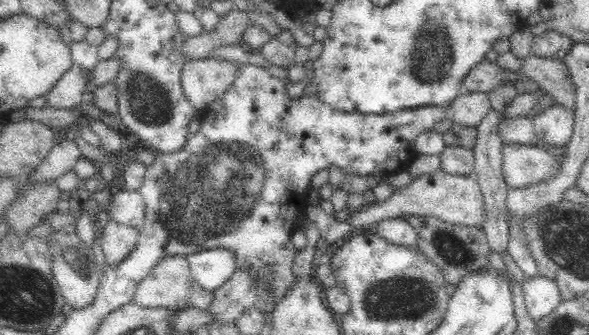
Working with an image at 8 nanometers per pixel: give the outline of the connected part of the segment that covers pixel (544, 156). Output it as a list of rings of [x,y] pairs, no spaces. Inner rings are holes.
[[[503,144],[502,174],[505,186],[525,188],[548,180],[560,168],[553,156],[542,148],[523,144]]]

